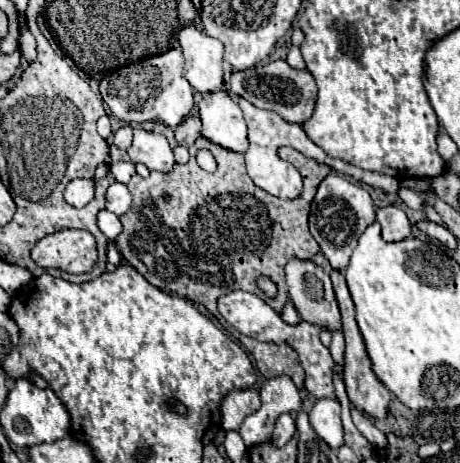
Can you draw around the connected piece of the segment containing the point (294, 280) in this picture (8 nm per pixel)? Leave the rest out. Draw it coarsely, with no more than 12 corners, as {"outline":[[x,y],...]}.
{"outline":[[293,258],[285,266],[299,316],[341,328],[325,268]]}

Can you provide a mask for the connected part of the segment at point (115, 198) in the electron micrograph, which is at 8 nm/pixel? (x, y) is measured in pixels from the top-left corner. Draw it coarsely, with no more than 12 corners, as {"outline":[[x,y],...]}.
{"outline":[[111,184],[107,210],[121,216],[131,206],[127,186]]}

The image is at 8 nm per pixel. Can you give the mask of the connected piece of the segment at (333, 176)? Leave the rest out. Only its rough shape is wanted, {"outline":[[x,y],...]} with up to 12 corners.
{"outline":[[331,172],[309,230],[333,270],[345,270],[375,220],[361,184]]}

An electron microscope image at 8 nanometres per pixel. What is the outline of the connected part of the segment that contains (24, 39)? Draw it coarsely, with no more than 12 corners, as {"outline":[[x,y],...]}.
{"outline":[[23,30],[21,44],[25,60],[37,60],[37,42],[29,30]]}

